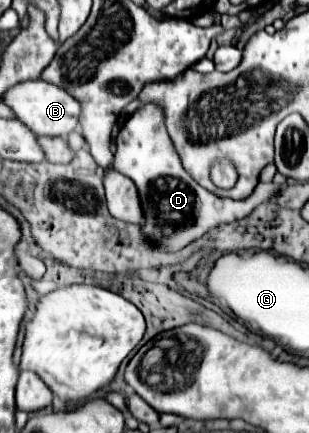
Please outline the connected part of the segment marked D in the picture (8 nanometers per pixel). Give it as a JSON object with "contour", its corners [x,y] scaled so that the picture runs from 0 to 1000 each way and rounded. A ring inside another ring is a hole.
{"contour":[[[469,242],[469,252],[450,252],[450,261],[430,261],[392,293],[366,390],[443,427],[463,483],[456,543],[502,580],[528,584],[586,580],[612,561],[650,552],[676,529],[799,501],[832,473],[871,464],[903,441],[903,427],[890,423],[838,423],[799,460],[761,464],[702,455],[638,427],[638,418],[592,390],[547,326],[540,298],[521,279],[521,252],[495,252],[495,242]]]}

